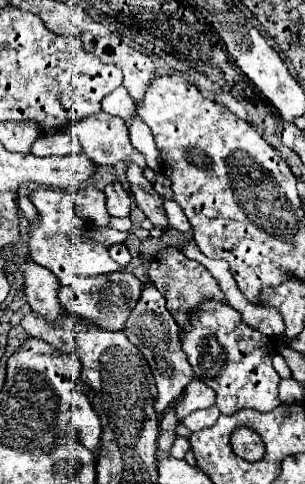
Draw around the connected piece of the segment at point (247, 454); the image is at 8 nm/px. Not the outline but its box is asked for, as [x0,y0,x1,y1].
[231,426,263,460]

